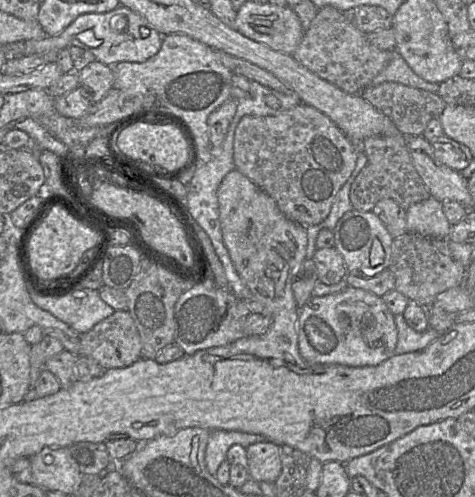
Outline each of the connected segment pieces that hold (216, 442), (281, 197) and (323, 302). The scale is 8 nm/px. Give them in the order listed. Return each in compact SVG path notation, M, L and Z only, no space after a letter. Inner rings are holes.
M214 430L210 436L205 450L205 464L208 472L215 476L216 472L232 445L241 445L247 448L251 444L268 442L268 439L259 434L250 434L237 431Z
M304 103L274 116L244 116L234 134L235 169L272 197L280 211L304 227L318 225L330 213L332 204L352 174L362 143L353 143L326 115Z
M347 286L335 294L311 297L299 310L299 353L307 362L315 364L376 366L395 355L394 316L382 297L359 288Z

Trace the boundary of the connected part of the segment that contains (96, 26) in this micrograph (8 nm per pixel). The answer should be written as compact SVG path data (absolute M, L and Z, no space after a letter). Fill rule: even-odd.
M119 5L105 13L84 13L79 15L68 27L55 36L24 42L24 56L60 51L70 46L88 49L97 61L114 66L118 62L144 62L154 56L161 48L161 35L144 17L131 9Z

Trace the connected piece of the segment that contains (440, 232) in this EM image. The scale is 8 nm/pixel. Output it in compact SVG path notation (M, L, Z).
M432 196L406 209L406 233L448 239L451 227L443 212L442 202Z

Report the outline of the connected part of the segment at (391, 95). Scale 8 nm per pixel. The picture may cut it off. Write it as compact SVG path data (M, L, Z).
M383 82L375 87L368 86L360 95L387 116L405 136L422 136L429 121L439 118L447 105L437 92L429 92L396 82Z

